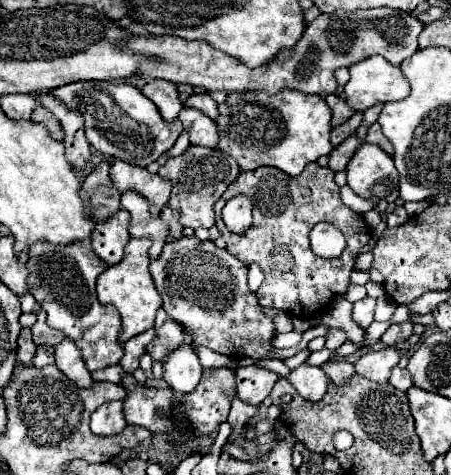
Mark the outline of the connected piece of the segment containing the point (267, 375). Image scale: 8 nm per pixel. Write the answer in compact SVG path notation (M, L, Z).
M247 366L247 368L237 368L235 378L237 378L237 396L245 404L259 406L271 394L271 388L279 376L259 366Z

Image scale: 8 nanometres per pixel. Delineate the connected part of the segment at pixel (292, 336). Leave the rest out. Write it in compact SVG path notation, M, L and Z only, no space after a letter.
M287 332L287 334L275 334L273 346L275 348L291 348L297 344L297 332Z

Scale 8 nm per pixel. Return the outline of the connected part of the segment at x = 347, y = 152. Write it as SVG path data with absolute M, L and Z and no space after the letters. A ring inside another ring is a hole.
M349 136L345 138L337 148L333 148L333 152L329 154L329 168L333 172L339 172L339 170L345 170L347 162L351 160L351 156L355 154L355 150L359 148L359 142L357 142L357 136Z

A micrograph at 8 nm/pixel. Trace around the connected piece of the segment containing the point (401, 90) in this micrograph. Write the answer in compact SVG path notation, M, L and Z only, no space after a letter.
M371 56L353 64L349 74L351 78L345 84L345 96L353 110L365 112L377 102L403 100L409 94L409 82L399 66L389 64L381 56Z

